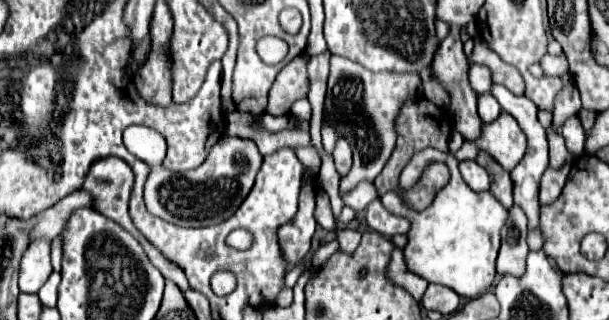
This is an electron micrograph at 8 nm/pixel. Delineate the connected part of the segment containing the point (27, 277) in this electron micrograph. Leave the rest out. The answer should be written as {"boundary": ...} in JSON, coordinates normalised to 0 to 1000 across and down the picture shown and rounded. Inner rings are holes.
{"boundary":[[[56,750],[36,813],[33,813],[33,913],[59,919],[69,894],[69,875],[82,863],[82,763],[85,750]]]}

